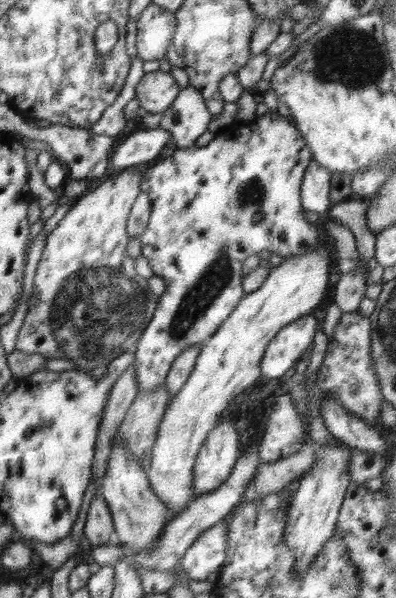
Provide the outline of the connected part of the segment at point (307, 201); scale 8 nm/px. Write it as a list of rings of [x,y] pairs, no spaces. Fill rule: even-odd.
[[[312,160],[306,167],[301,184],[302,208],[326,216],[332,208],[330,202],[330,178],[332,171]]]

